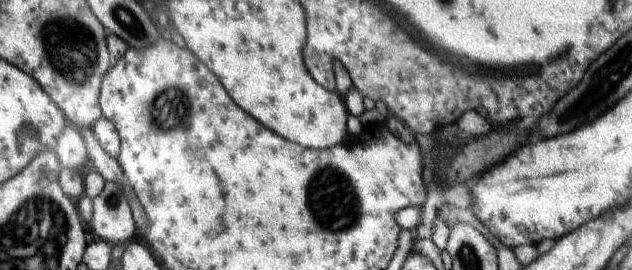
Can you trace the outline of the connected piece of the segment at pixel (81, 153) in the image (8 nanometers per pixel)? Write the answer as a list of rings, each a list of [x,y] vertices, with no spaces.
[[[69,124],[63,127],[57,145],[55,145],[54,154],[59,159],[62,167],[73,169],[79,172],[79,169],[85,165],[88,159],[85,141],[77,129],[73,129]]]

